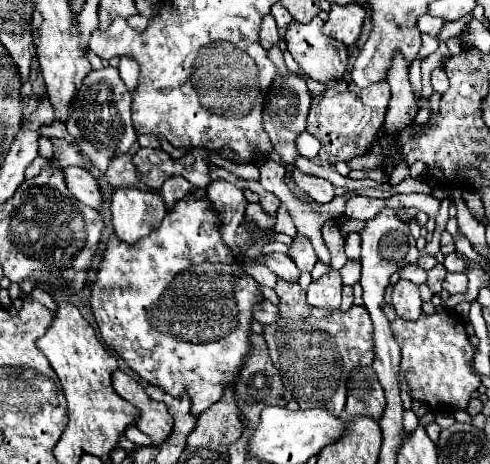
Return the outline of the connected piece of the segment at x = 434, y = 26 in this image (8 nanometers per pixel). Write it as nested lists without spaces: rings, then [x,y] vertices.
[[[420,17],[420,21],[418,21],[418,29],[420,29],[422,33],[432,35],[432,37],[438,35],[438,31],[442,29],[442,25],[444,25],[444,19],[440,21],[438,17]]]

